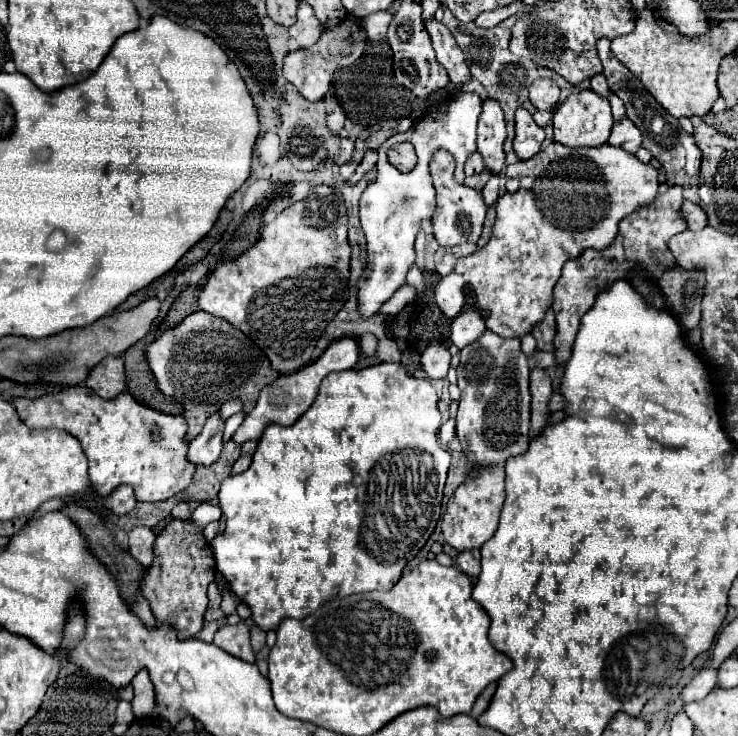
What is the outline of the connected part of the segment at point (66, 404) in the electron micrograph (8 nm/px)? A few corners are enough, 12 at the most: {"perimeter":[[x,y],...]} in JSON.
{"perimeter":[[71,386],[15,408],[81,442],[99,496],[185,490],[183,416]]}

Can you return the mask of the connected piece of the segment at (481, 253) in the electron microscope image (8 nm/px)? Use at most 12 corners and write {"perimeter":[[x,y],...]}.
{"perimeter":[[549,144],[507,166],[487,246],[437,282],[457,318],[523,338],[567,260],[651,204],[623,148]]}

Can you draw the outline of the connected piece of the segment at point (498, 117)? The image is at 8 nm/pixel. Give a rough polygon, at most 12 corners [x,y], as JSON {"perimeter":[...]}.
{"perimeter":[[495,100],[483,102],[477,152],[491,174],[505,162],[505,120]]}

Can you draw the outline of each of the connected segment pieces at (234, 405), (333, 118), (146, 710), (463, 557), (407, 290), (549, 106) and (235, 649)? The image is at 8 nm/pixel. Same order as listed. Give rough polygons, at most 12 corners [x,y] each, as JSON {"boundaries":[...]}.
{"boundaries":[[[229,400],[219,408],[219,416],[229,416],[241,412],[243,404],[239,400]],[[337,104],[335,112],[327,116],[327,128],[331,134],[343,130],[345,114]],[[149,672],[133,678],[133,714],[147,718],[155,708]],[[465,550],[457,566],[471,578],[481,572],[481,552]],[[405,284],[381,308],[383,316],[397,316],[415,290]],[[549,78],[529,86],[529,100],[537,110],[559,104],[559,88]],[[245,622],[223,626],[215,646],[245,662],[255,662]]]}

